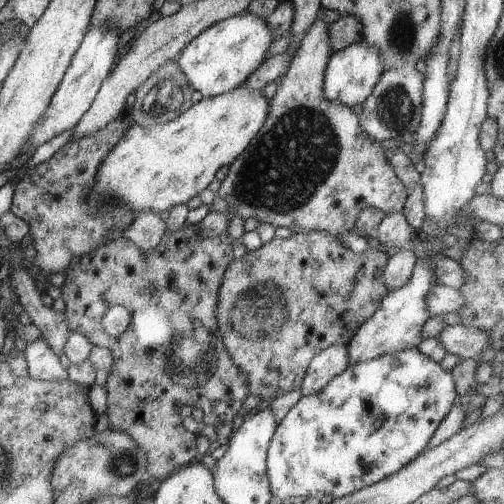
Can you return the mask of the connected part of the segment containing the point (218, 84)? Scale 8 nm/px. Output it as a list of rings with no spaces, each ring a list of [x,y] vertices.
[[[246,12],[203,30],[184,47],[176,64],[193,91],[198,90],[203,98],[212,98],[242,86],[258,65],[266,60],[266,52],[272,41],[273,32],[265,20]]]

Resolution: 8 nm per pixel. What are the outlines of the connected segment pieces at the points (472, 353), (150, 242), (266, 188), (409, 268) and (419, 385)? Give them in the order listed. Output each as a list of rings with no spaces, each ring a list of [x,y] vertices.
[[[446,325],[437,336],[440,344],[450,354],[462,359],[477,360],[479,354],[489,343],[489,337],[481,330],[464,325]]]
[[[144,211],[138,214],[133,223],[123,232],[144,254],[153,251],[163,239],[168,225],[160,217],[160,213]]]
[[[318,18],[316,22],[312,24],[310,30],[306,33],[306,36],[302,39],[301,45],[298,47],[296,54],[290,60],[289,67],[286,74],[283,74],[278,80],[278,86],[276,94],[269,100],[269,111],[262,128],[258,131],[258,134],[254,136],[253,141],[248,145],[248,148],[236,157],[230,163],[230,170],[228,175],[220,184],[220,188],[217,191],[218,196],[224,198],[230,206],[230,211],[233,212],[232,216],[238,214],[240,218],[256,218],[260,223],[268,222],[275,227],[286,227],[293,233],[309,233],[314,231],[323,231],[324,233],[330,233],[331,235],[343,235],[344,233],[352,233],[356,231],[355,224],[358,215],[366,207],[374,207],[376,210],[381,210],[388,213],[401,213],[404,205],[407,201],[407,190],[404,183],[397,177],[392,165],[388,163],[386,151],[382,148],[382,145],[370,138],[361,127],[359,116],[347,106],[344,106],[339,102],[329,101],[323,93],[325,86],[325,70],[332,56],[330,39],[328,36],[328,24],[324,21],[320,21]]]
[[[400,249],[390,253],[381,276],[389,292],[404,286],[410,280],[410,277],[414,274],[416,263],[417,256],[412,251]]]
[[[417,348],[396,351],[394,354],[382,355],[371,361],[348,365],[348,368],[342,374],[333,378],[321,391],[301,397],[288,411],[288,414],[277,424],[267,450],[266,459],[271,493],[282,501],[290,497],[307,499],[310,496],[316,498],[332,496],[333,499],[337,499],[385,479],[387,476],[398,472],[405,464],[408,464],[426,450],[429,438],[436,432],[444,417],[453,409],[458,396],[455,380],[452,378],[450,372],[444,370],[439,362],[422,354],[422,351],[419,351]]]

